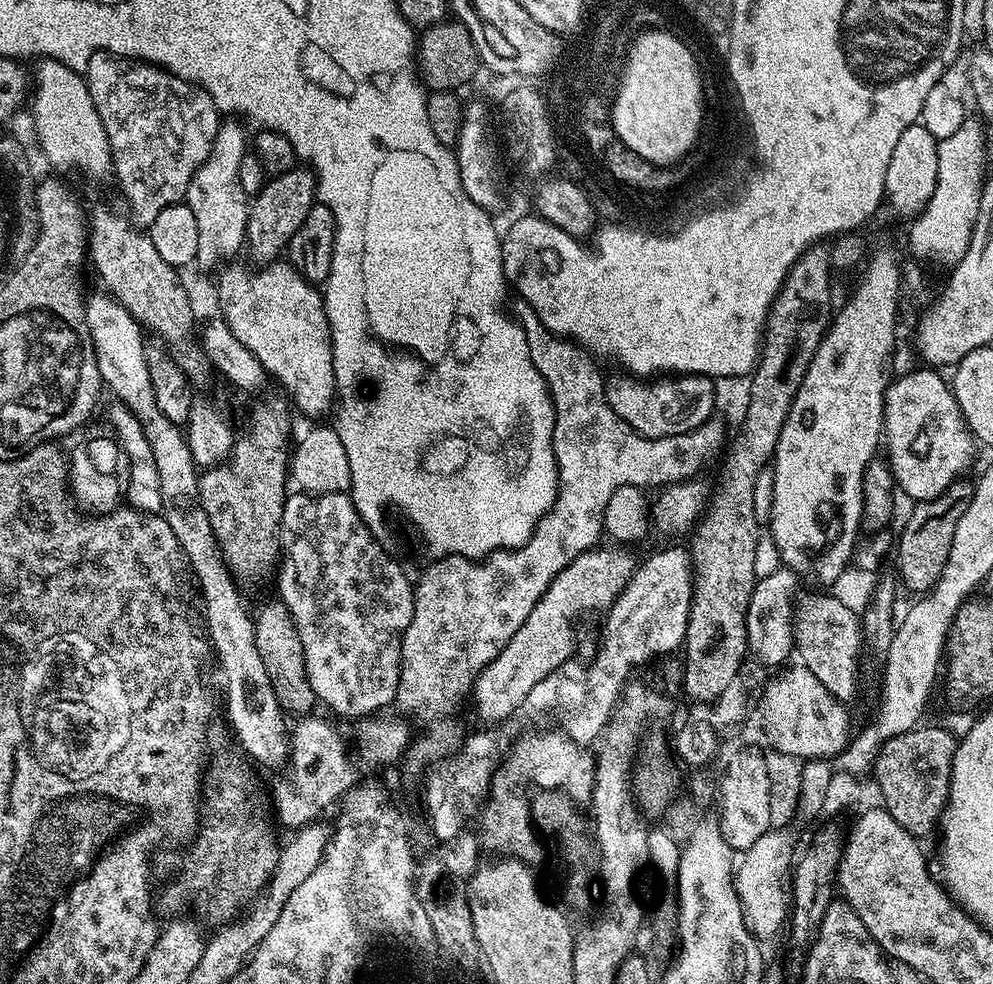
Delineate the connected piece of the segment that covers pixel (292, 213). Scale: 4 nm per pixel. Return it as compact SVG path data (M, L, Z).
M294 166L288 172L280 172L271 177L264 187L251 197L248 206L248 217L244 230L244 243L246 252L249 252L257 261L257 265L273 263L276 256L287 249L290 238L294 238L294 230L302 226L306 220L306 214L310 214L316 198L316 177L307 167Z

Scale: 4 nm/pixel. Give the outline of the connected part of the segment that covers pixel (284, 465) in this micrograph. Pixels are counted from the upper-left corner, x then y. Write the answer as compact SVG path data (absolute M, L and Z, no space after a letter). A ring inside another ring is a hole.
M279 395L272 396L269 400L260 400L248 412L248 433L245 436L237 435L235 437L232 454L222 464L217 464L214 468L209 468L199 477L196 494L200 501L200 509L206 514L206 518L210 520L210 530L214 532L214 538L218 542L220 552L224 555L224 561L229 572L241 585L244 584L260 584L264 579L273 575L274 569L277 567L280 558L280 523L282 522L282 510L286 499L286 491L284 487L290 484L290 440L288 444L288 435L292 432L292 416L290 404L287 399L281 398Z

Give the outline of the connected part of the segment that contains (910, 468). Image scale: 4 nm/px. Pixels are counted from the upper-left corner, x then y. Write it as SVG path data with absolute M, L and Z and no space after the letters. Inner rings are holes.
M920 366L897 375L897 380L884 390L882 440L886 448L888 444L886 463L892 470L895 487L899 491L901 488L912 502L938 498L972 464L974 437L960 413L949 381L939 374L931 367Z

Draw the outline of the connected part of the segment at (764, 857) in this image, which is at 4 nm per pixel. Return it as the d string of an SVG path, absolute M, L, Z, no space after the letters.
M774 826L766 830L753 844L733 851L729 857L732 885L735 886L735 893L738 894L739 904L742 906L743 921L752 935L759 939L774 935L780 928L778 902L771 892L778 884L777 876L784 868L789 869L793 865L795 838L794 831Z

